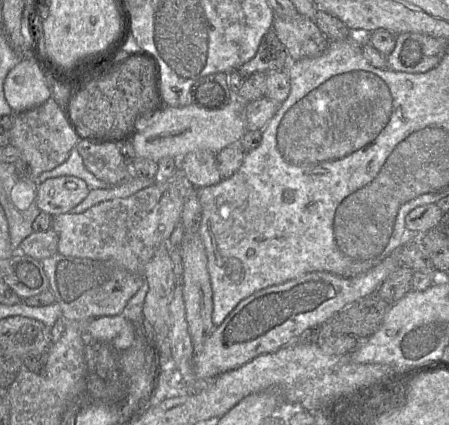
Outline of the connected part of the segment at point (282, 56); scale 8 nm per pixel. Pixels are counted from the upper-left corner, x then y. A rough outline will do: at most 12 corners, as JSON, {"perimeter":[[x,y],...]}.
{"perimeter":[[271,29],[255,56],[236,71],[285,71],[290,62],[284,45]]}

